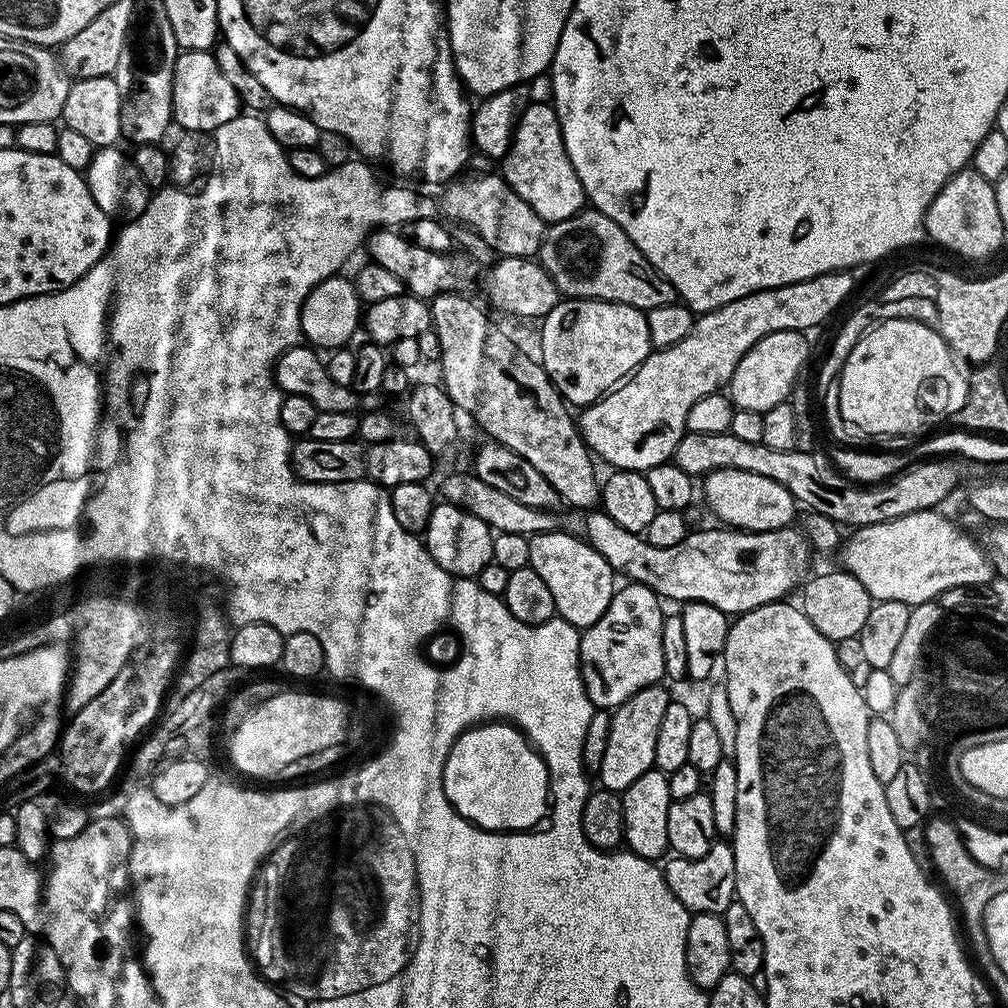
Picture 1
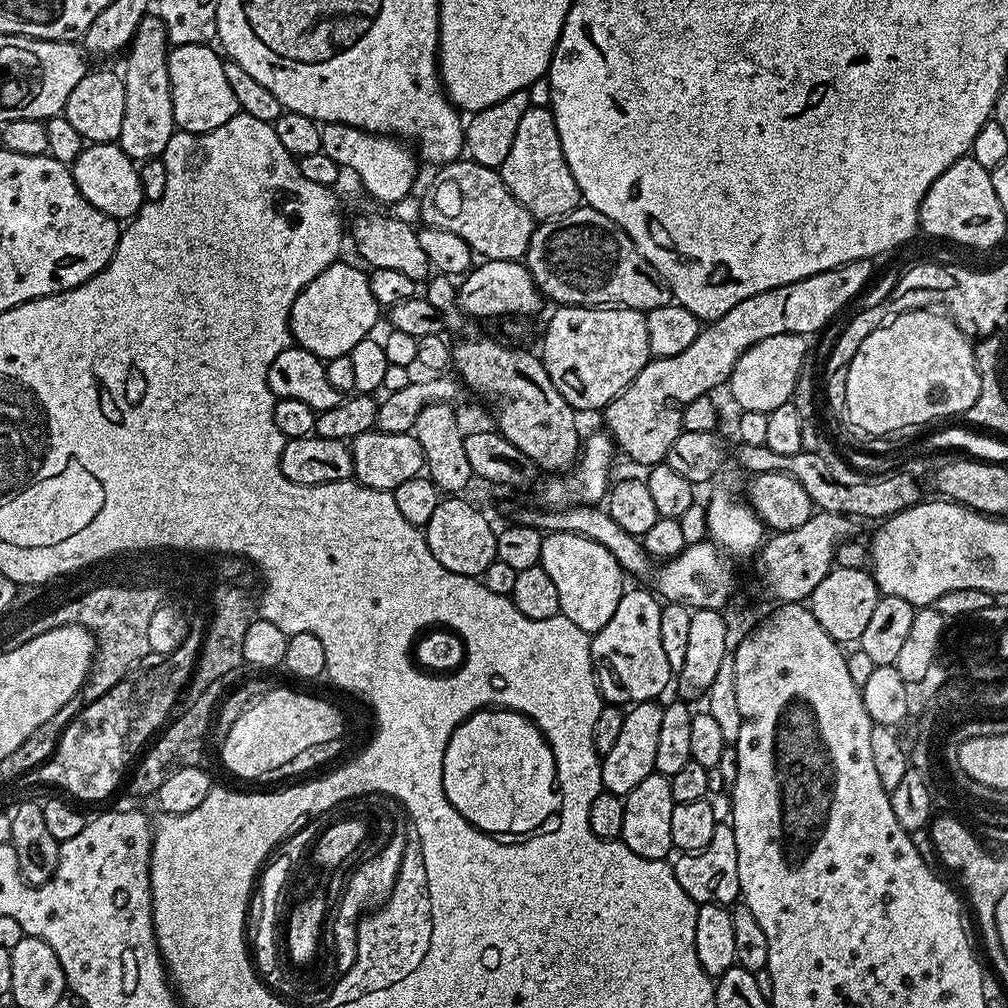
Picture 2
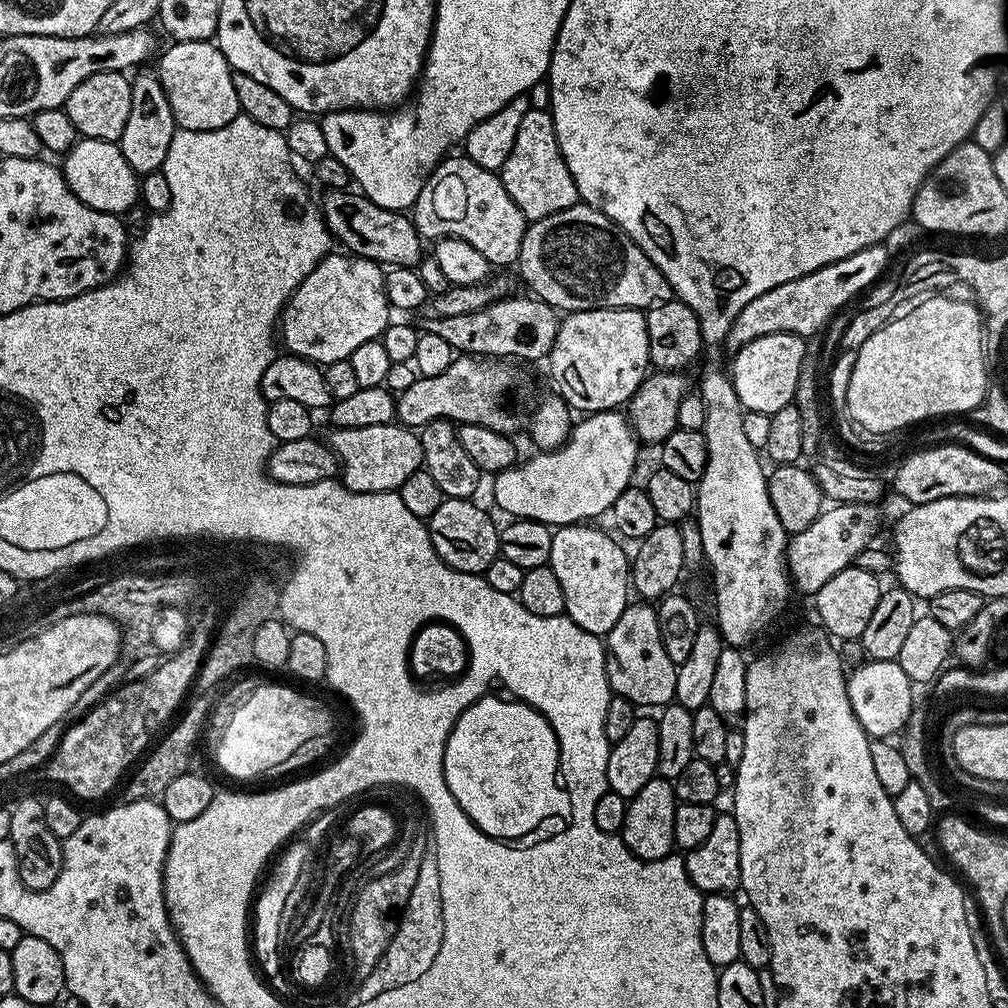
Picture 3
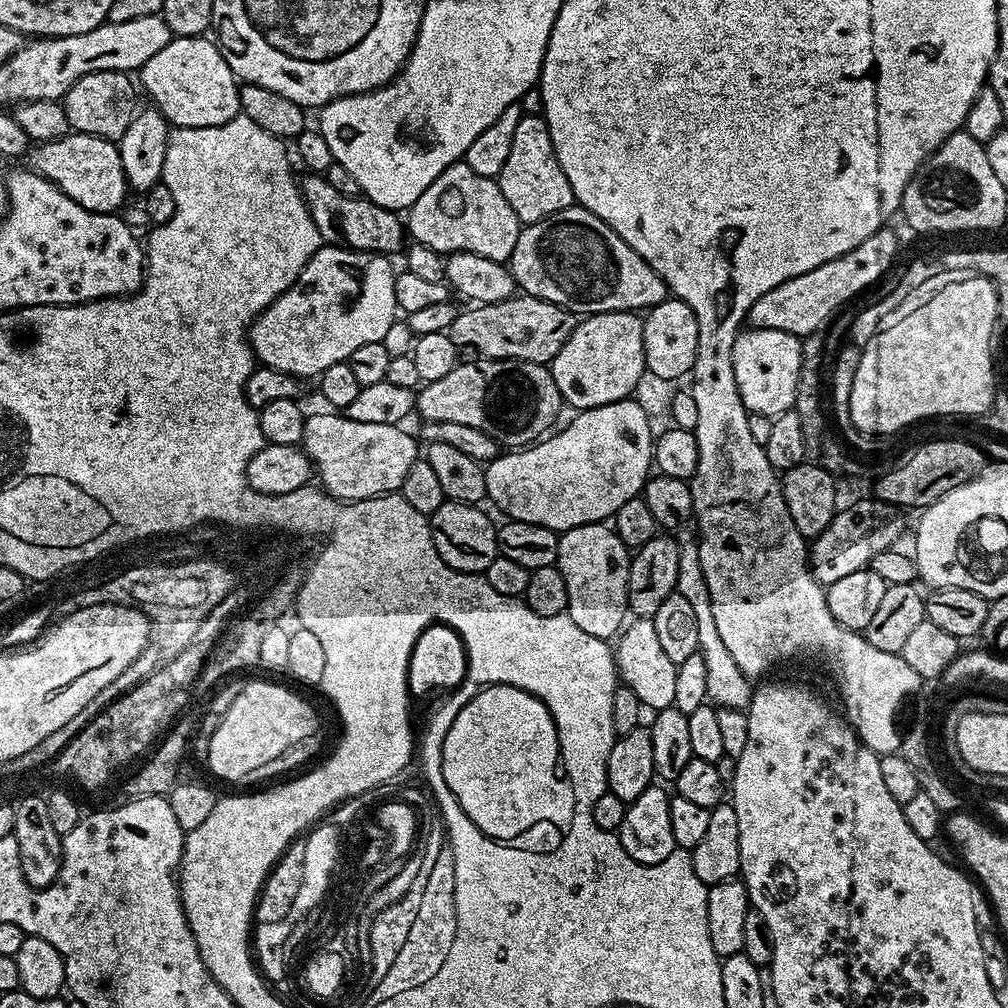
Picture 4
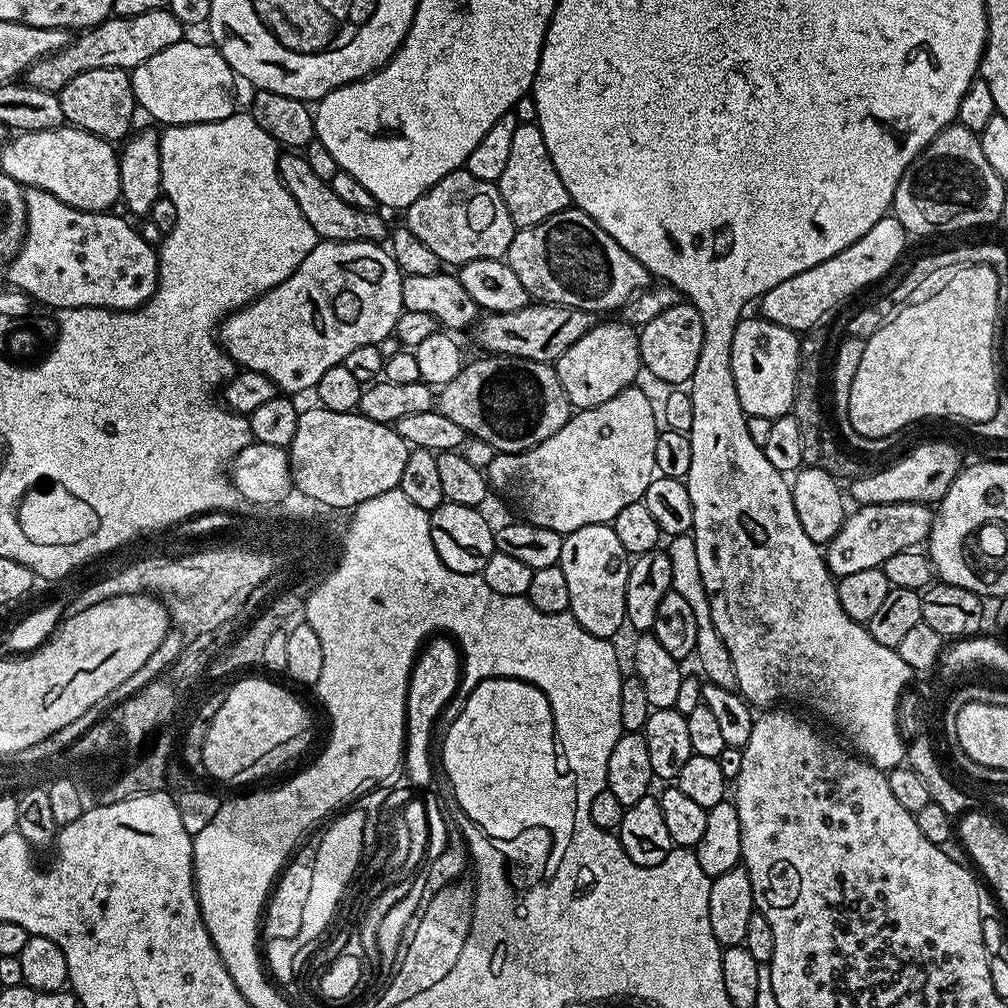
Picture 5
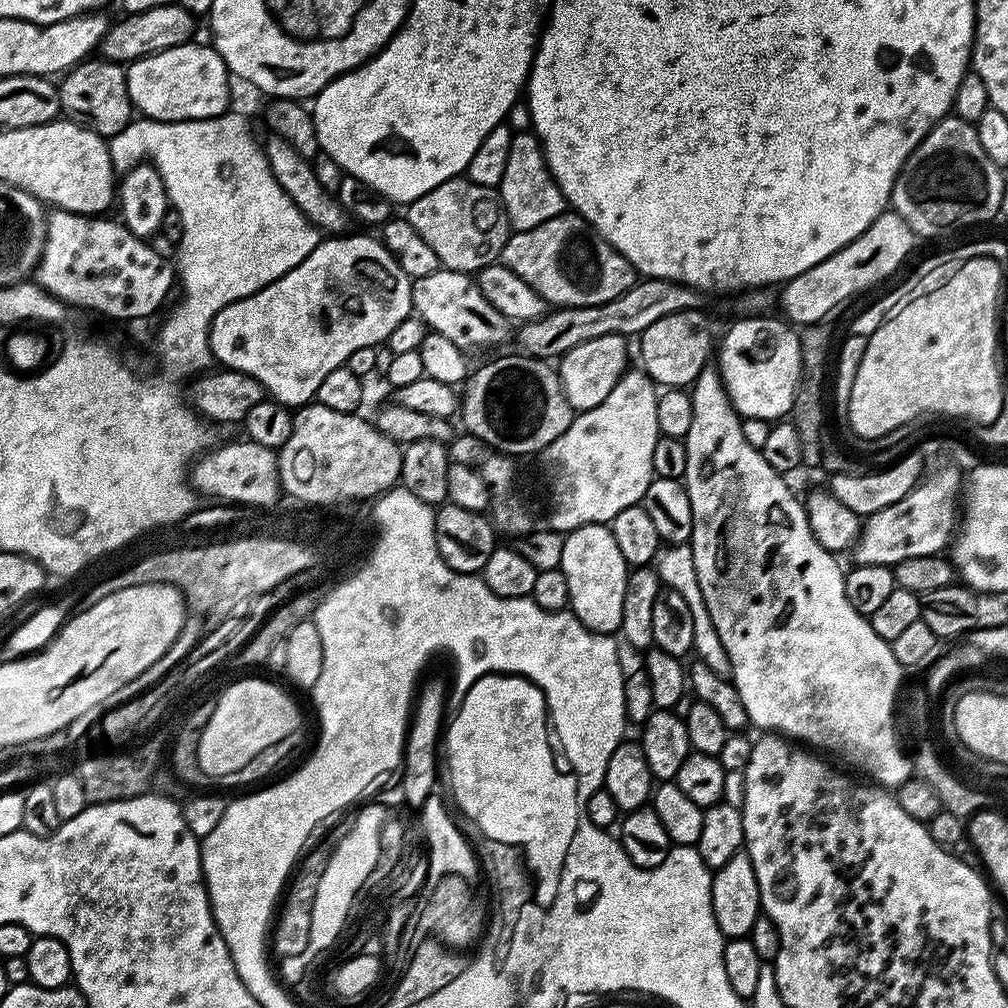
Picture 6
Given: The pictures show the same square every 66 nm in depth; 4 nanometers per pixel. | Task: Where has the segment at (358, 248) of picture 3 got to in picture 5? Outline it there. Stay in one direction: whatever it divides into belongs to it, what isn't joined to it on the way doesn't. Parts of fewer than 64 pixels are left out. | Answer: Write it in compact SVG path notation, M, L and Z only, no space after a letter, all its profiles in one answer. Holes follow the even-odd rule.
M285 151L277 159L276 165L280 171L280 180L286 186L286 190L290 190L294 202L298 202L298 210L302 210L302 214L306 214L306 222L310 222L310 226L314 226L316 235L320 240L337 240L338 242L371 240L380 242L383 241L383 236L385 239L389 235L389 225L384 225L383 218L378 214L379 211L358 210L354 206L342 202L342 198L338 198L338 194L334 194L331 183L318 178L318 174L314 174L314 170L310 170L310 166L299 151Z

